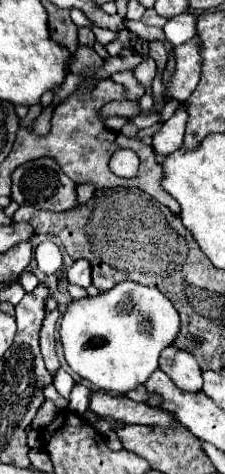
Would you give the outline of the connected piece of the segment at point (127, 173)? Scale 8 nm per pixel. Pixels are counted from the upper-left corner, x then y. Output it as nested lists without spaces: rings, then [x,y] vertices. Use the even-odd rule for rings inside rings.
[[[117,150],[111,160],[109,160],[109,168],[117,174],[117,176],[125,176],[125,178],[131,178],[137,174],[137,166],[139,166],[139,158],[133,150]]]

